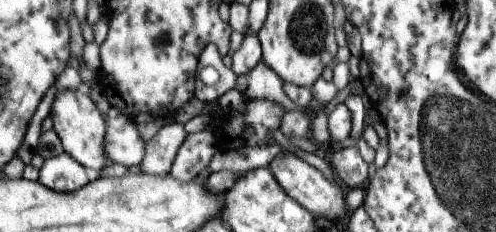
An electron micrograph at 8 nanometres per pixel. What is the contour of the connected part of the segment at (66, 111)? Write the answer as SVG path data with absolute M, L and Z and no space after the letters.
M64 89L55 95L47 117L50 117L50 121L53 122L52 130L60 141L62 151L72 157L76 163L80 163L85 170L92 169L100 173L110 163L103 151L106 123L102 120L96 106L88 95Z

